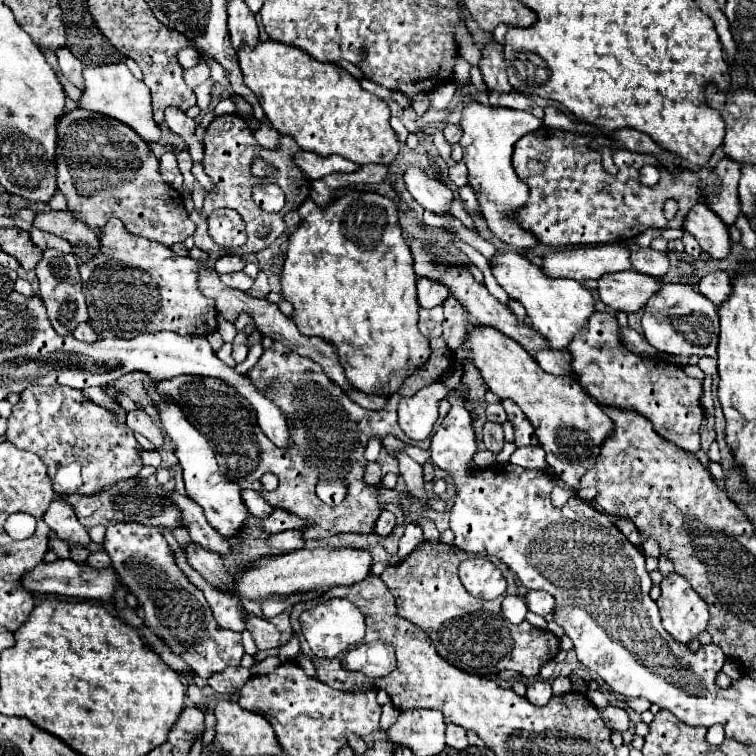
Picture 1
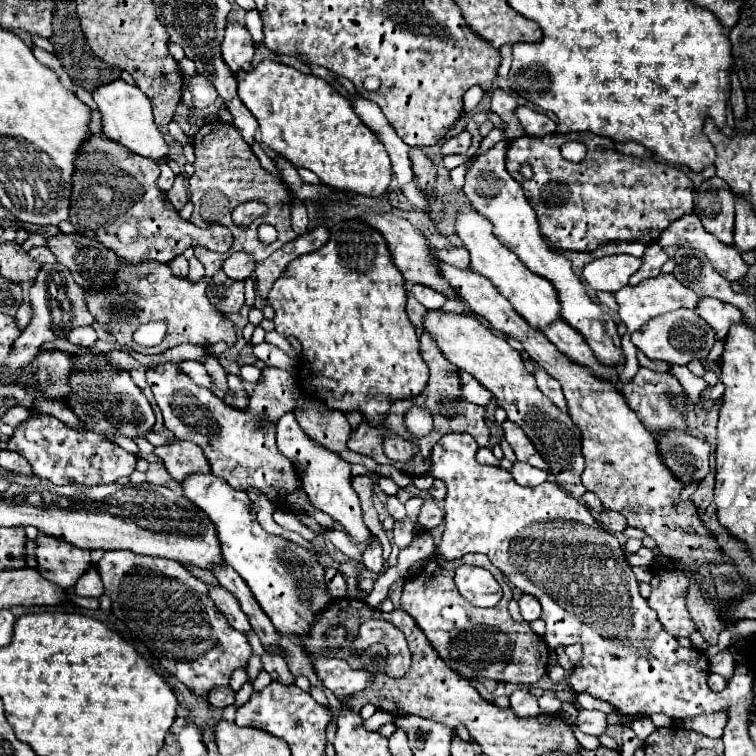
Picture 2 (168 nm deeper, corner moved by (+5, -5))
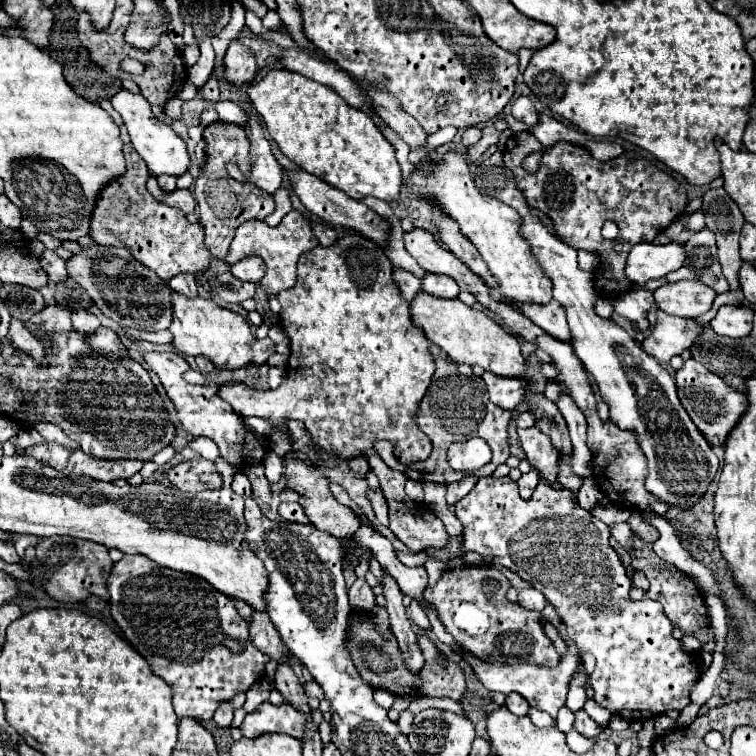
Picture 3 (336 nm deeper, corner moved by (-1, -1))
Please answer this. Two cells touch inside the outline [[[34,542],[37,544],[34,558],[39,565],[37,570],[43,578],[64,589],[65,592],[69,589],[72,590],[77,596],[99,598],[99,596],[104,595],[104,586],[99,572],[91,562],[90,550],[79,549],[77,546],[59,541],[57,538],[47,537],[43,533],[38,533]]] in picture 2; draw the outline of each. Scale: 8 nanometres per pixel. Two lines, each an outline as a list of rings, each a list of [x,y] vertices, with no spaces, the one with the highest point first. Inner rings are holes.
[[[38,533],[34,542],[37,544],[34,553],[39,565],[37,570],[43,578],[65,592],[75,587],[79,578],[95,566],[91,562],[90,550],[79,549],[43,533]]]
[[[96,567],[87,570],[71,590],[77,596],[86,596],[87,598],[99,598],[104,595],[104,586]]]

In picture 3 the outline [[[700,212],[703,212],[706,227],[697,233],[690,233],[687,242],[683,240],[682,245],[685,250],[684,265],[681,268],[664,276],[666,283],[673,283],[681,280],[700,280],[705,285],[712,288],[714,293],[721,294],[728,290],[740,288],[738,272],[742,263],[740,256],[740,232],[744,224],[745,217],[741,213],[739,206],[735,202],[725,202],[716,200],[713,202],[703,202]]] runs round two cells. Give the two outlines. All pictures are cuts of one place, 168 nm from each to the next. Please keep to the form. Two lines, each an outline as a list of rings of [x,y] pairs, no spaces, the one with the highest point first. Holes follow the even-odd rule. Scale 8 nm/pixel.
[[[716,200],[703,202],[700,212],[703,212],[706,228],[715,234],[718,262],[721,263],[722,273],[728,281],[730,290],[740,288],[738,272],[742,263],[740,256],[740,232],[745,217],[735,202]]]
[[[704,227],[697,233],[688,234],[689,240],[683,240],[685,250],[684,265],[664,276],[666,283],[681,280],[700,280],[712,288],[714,293],[721,294],[730,290],[728,281],[722,273],[715,234]]]

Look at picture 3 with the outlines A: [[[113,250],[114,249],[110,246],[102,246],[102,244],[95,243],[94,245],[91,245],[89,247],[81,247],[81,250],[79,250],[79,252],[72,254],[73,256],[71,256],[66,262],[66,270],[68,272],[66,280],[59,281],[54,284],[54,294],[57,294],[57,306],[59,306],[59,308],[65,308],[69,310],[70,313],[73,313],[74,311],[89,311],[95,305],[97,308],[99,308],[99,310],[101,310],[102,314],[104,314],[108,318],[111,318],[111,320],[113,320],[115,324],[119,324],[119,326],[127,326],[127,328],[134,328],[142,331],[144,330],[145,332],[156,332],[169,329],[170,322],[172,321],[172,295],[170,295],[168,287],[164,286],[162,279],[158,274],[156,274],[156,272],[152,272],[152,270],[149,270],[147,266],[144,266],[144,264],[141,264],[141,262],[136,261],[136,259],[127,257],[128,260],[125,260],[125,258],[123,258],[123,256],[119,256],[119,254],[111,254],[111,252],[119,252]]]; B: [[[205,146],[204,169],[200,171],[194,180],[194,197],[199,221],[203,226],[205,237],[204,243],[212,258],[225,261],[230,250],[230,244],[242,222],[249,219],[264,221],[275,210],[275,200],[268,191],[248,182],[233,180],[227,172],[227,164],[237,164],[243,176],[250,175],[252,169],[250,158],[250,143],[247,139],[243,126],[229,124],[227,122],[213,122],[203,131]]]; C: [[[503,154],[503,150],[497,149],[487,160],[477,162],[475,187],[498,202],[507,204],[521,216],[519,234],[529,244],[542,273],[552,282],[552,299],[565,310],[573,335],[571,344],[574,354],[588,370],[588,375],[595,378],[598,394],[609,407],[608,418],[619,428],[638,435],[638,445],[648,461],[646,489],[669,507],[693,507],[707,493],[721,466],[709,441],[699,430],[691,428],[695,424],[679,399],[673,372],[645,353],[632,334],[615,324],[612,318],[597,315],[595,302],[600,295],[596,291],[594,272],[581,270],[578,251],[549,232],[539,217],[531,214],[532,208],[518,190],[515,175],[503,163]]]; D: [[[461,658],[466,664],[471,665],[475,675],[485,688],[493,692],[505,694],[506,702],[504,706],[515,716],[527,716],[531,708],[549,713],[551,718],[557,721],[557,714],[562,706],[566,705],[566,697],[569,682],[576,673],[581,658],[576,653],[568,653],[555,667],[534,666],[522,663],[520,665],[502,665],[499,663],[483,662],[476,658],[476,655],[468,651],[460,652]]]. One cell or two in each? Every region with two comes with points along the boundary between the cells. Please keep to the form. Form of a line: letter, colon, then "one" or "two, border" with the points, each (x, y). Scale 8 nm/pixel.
A: two, border (68, 274), (85, 291), (94, 304)
B: one
C: one
D: two, border (506, 695), (509, 692), (518, 692), (532, 707)

